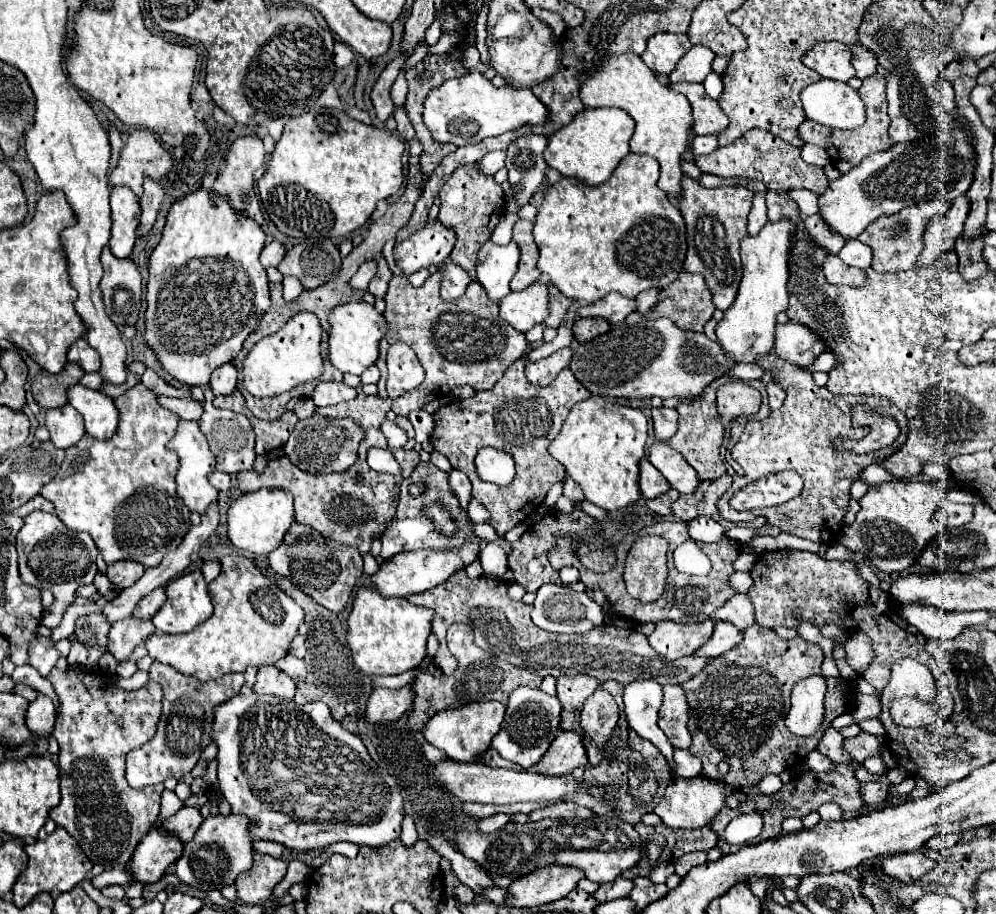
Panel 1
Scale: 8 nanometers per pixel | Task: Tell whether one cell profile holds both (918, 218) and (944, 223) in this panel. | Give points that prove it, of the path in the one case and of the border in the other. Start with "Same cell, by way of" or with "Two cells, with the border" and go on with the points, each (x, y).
Two cells, with the border (917, 268), (916, 263), (920, 256), (921, 241), (927, 229), (927, 224), (936, 215), (948, 213), (948, 209), (952, 204), (951, 200)

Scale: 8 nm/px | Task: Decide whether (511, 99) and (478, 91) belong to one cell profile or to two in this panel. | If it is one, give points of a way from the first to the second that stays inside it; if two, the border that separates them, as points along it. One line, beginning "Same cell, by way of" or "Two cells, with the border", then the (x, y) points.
Same cell, by way of (495, 96)

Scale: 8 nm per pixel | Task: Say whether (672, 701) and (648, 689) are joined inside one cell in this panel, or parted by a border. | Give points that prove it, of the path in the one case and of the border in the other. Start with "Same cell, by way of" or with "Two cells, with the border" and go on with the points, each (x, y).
Two cells, with the border (662, 687), (664, 696), (658, 713), (658, 725), (665, 733), (665, 736), (671, 741), (674, 749)

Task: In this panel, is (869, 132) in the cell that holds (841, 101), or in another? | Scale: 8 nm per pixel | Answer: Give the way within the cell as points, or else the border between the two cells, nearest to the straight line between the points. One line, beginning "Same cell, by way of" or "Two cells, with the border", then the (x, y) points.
Two cells, with the border (806, 119), (834, 129), (852, 130), (859, 128), (866, 120), (866, 106), (864, 99), (860, 97), (858, 91)

